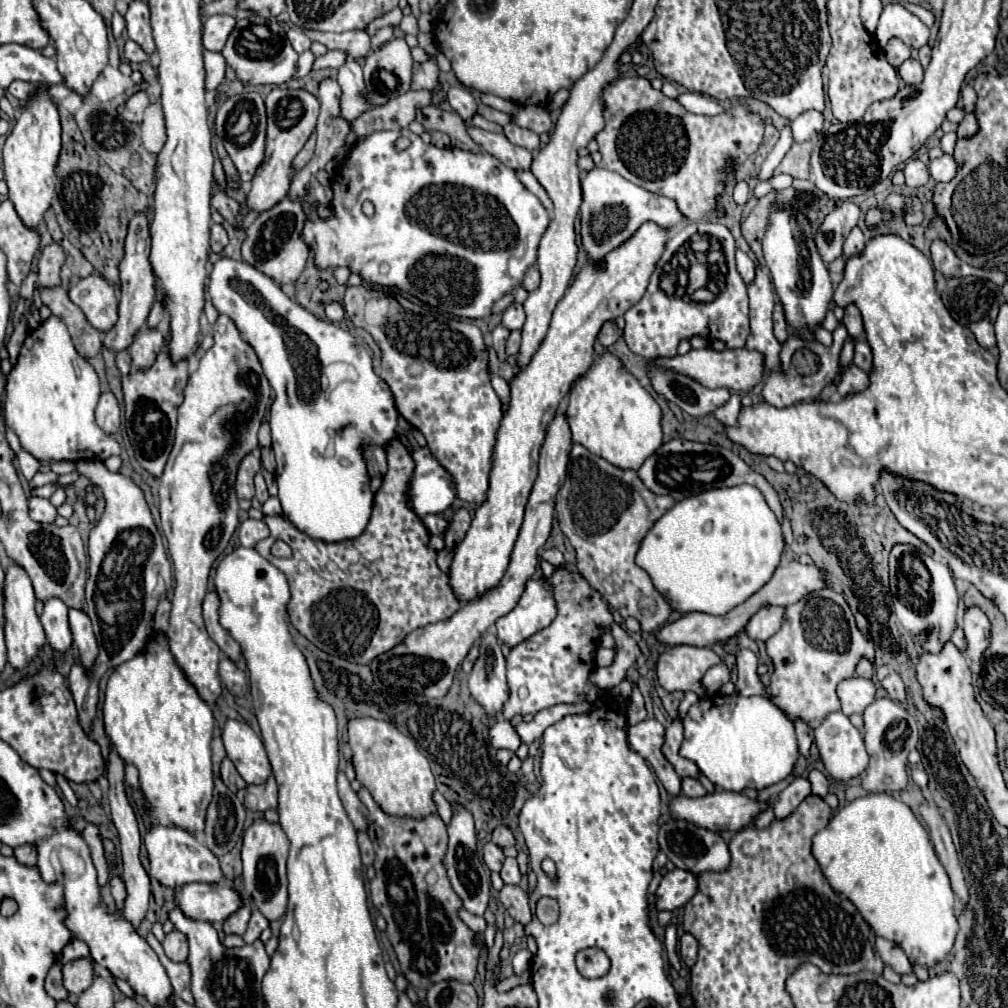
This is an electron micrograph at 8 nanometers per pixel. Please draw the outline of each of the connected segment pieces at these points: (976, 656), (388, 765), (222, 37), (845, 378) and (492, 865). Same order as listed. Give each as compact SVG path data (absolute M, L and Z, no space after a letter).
M968 608L964 614L966 654L972 662L982 662L984 650L990 644L990 622L980 608Z
M352 718L348 722L348 744L352 748L352 762L356 768L356 780L370 790L374 800L392 816L424 818L436 812L432 802L434 776L430 762L410 736L402 734L396 726L376 718Z
M224 14L210 16L204 22L204 34L202 34L204 48L222 52L224 42L228 40L228 34L234 30L234 26L236 26L236 18L232 18L232 16L224 16Z
M850 364L844 372L842 372L842 378L838 382L838 392L840 396L848 396L852 392L860 392L868 386L868 376L864 370L860 370L858 366Z
M488 842L484 846L484 862L486 866L492 870L492 872L500 872L502 864L504 864L504 854L502 854L502 848L496 846L494 842Z

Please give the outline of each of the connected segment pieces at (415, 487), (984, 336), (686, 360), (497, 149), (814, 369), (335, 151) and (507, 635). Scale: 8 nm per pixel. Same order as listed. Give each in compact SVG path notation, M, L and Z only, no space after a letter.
M428 448L412 452L414 474L408 484L408 500L418 516L440 514L454 502L454 480L438 464Z
M960 276L960 278L948 278L946 288L942 292L942 302L946 304L948 312L956 322L962 326L970 328L978 340L980 346L984 348L994 348L996 346L996 334L994 334L994 322L998 316L998 308L1002 304L1002 292L1000 288L984 278L976 276Z
M702 348L702 350L690 350L684 356L674 356L674 358L656 358L656 362L660 366L672 368L680 374L686 374L694 380L698 380L702 386L706 388L728 388L734 392L750 392L764 376L764 354L760 354L758 350L712 350L712 348Z
M468 128L468 134L482 150L496 156L504 166L508 166L512 170L530 170L530 166L532 166L530 150L512 144L504 134L486 132L480 128Z
M842 322L835 329L835 339L830 348L822 346L816 340L806 340L800 338L798 334L790 334L788 340L782 344L782 352L780 352L780 374L766 376L762 390L764 400L776 408L786 408L800 400L818 400L822 388L830 384L838 374L838 358L845 340L846 328Z
M336 78L320 80L318 100L320 100L320 116L316 126L318 142L314 160L322 168L332 158L340 158L340 162L346 158L350 150L350 146L346 146L350 122L344 122L344 118L340 118L340 84L336 82Z
M532 578L526 582L526 590L518 606L496 620L498 640L514 648L544 626L550 626L556 614L558 610L552 584L546 578Z

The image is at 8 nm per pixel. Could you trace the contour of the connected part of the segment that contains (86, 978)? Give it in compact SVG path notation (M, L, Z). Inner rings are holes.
M86 958L66 962L62 966L62 976L64 976L64 988L70 994L80 994L92 984L92 962Z

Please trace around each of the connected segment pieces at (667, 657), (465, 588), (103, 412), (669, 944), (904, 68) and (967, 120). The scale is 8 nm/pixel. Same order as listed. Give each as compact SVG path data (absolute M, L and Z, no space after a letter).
M678 644L666 648L656 662L658 682L668 692L692 690L698 696L704 696L706 690L702 688L702 676L714 664L720 664L716 652L708 646L688 646Z
M646 222L628 242L604 258L604 268L586 264L574 278L564 298L558 302L548 334L530 364L510 382L510 404L496 432L486 500L476 510L466 538L454 550L450 584L460 598L478 598L486 590L494 588L504 576L510 552L522 526L524 508L536 480L538 454L546 438L546 430L556 416L560 402L570 392L572 382L590 368L594 360L594 340L602 324L626 314L626 310L644 296L654 264L664 250L666 236L666 230L654 222Z
M104 392L96 406L96 424L106 434L116 434L120 428L120 406L112 392Z
M673 924L668 925L665 929L664 946L668 954L669 964L677 972L680 971L682 967L677 952L678 946L677 927Z
M908 58L908 60L898 68L898 74L900 74L900 78L904 80L904 84L916 86L916 84L920 84L922 78L924 78L924 68L920 66L918 60Z
M966 114L964 120L958 124L958 138L968 138L978 130L978 122L974 114Z

